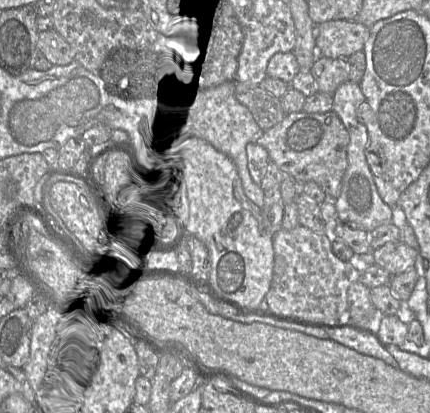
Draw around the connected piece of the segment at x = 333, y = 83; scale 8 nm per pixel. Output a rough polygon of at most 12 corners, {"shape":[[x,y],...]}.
{"shape":[[318,55],[309,72],[318,92],[348,80],[347,59]]}

